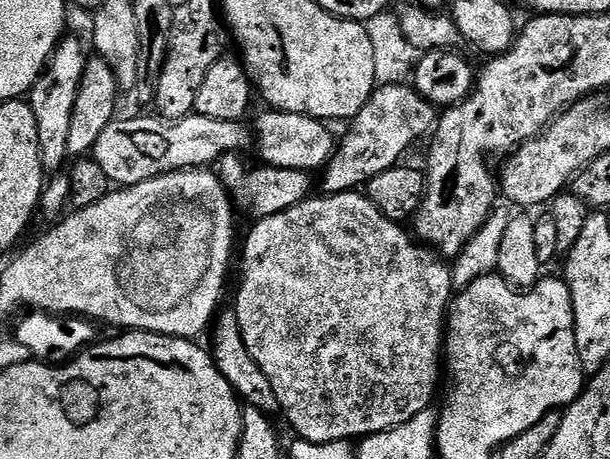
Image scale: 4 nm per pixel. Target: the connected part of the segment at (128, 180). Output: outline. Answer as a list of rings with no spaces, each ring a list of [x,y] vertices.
[[[195,114],[175,122],[156,116],[144,117],[113,121],[93,148],[93,160],[104,170],[111,183],[119,187],[132,187],[176,170],[212,166],[218,158],[242,147],[248,138],[245,125],[239,121],[222,122]]]

